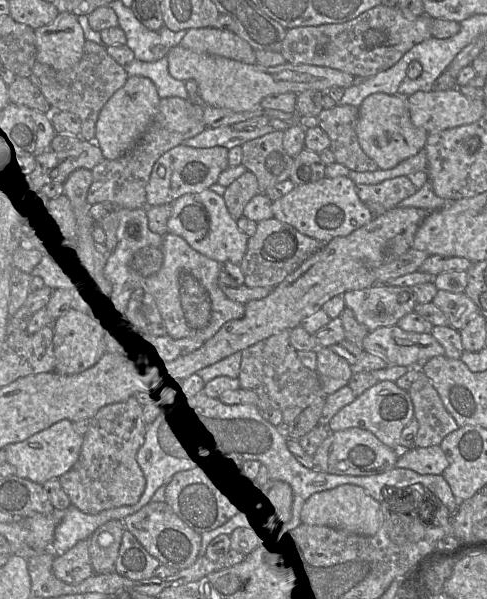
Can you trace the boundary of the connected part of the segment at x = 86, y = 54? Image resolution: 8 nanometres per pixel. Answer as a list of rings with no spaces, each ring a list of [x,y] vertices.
[[[86,40],[83,55],[78,63],[66,70],[35,62],[29,78],[41,90],[54,110],[68,111],[81,120],[80,138],[94,141],[99,113],[112,95],[120,89],[128,78],[124,67],[106,52],[106,46]]]

